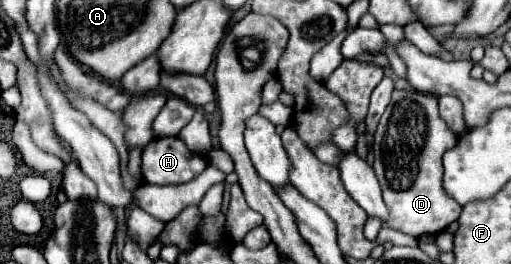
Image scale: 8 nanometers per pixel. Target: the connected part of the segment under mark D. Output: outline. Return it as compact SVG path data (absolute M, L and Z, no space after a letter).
M394 91L392 93L392 101L380 119L374 145L372 145L374 171L382 187L384 203L388 205L388 211L390 211L390 217L386 221L388 227L418 239L420 235L442 233L450 223L454 223L460 217L460 211L462 211L460 205L456 205L456 201L450 201L450 197L442 189L442 155L448 149L452 149L456 141L458 141L458 135L452 133L452 129L446 125L446 121L438 113L436 97L418 93L418 91Z

